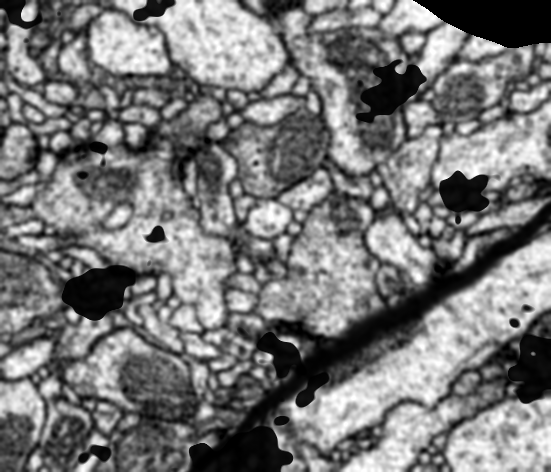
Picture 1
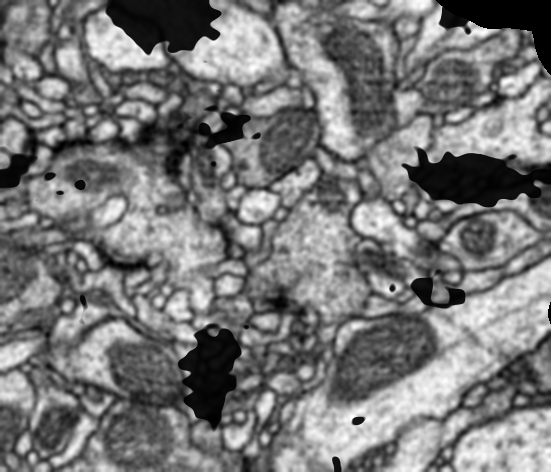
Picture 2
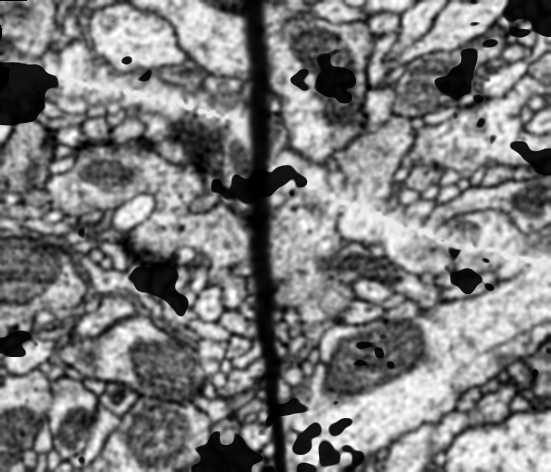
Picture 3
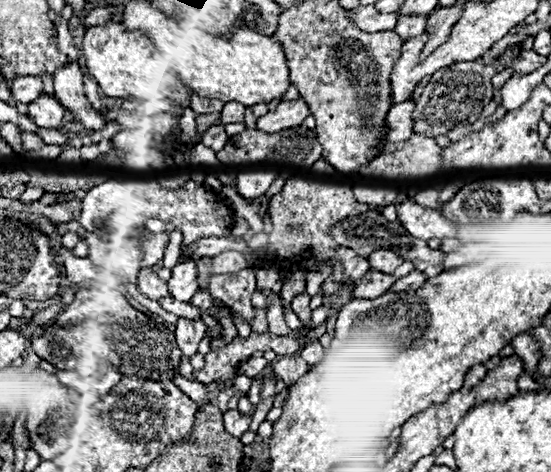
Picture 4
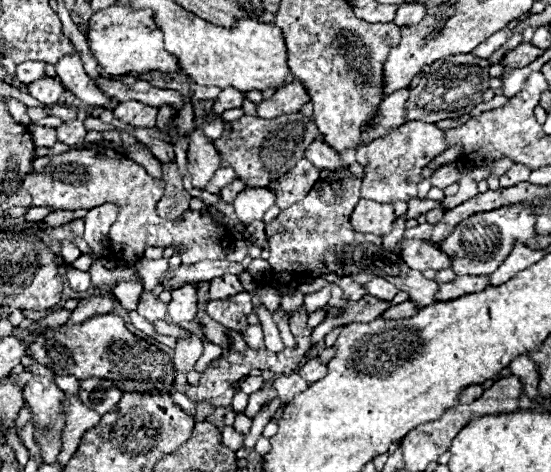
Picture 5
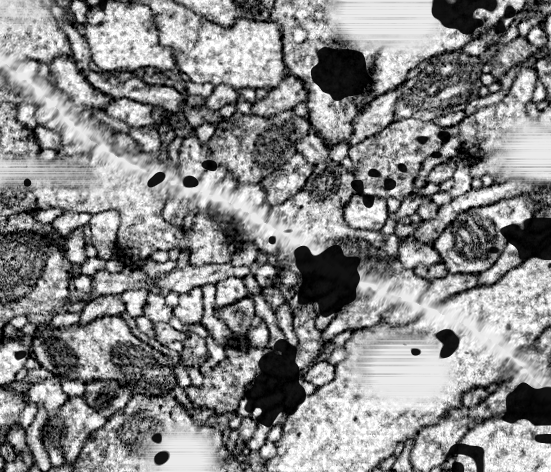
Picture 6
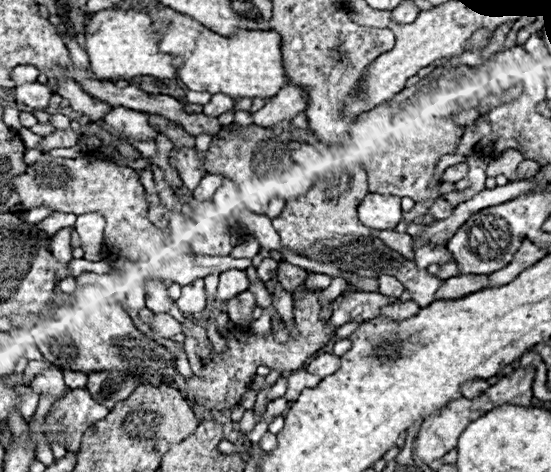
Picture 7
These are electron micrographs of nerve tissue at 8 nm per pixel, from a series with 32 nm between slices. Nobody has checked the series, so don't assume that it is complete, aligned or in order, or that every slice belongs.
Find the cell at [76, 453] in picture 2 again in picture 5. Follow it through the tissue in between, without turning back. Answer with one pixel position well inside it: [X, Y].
[78, 420]

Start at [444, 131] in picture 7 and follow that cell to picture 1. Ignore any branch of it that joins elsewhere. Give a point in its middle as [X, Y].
[408, 171]

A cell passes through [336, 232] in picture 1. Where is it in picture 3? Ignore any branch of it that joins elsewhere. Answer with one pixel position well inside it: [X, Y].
[285, 248]

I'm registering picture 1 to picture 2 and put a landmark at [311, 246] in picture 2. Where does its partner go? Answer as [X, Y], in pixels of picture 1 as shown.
[328, 270]

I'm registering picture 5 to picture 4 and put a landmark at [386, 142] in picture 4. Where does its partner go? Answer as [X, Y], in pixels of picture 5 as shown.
[384, 125]

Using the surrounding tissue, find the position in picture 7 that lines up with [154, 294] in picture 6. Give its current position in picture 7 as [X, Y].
[155, 284]

